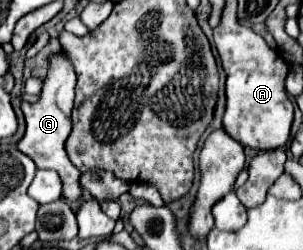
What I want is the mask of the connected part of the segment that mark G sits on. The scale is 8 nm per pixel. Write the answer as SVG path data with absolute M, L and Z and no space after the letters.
M59 53L57 57L53 57L49 75L43 83L43 91L37 103L25 103L21 105L25 121L27 121L27 131L25 137L17 143L17 147L29 155L37 169L51 169L57 171L63 183L63 197L67 201L79 201L83 195L83 189L79 185L79 177L81 171L75 169L75 165L69 161L67 151L65 151L65 141L71 133L71 109L73 109L73 97L75 97L75 71L71 67L71 63L67 61L67 57L63 53Z

